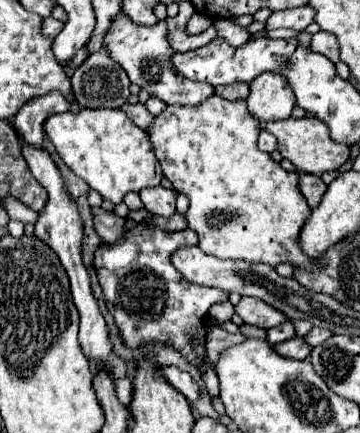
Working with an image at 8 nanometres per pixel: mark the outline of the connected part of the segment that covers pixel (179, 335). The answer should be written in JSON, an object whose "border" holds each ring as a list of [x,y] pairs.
{"border":[[[138,224],[136,228],[129,231],[127,238],[120,239],[115,244],[102,243],[96,250],[93,265],[98,270],[98,280],[102,286],[104,302],[108,312],[114,316],[114,322],[120,330],[120,338],[124,340],[126,348],[138,350],[144,348],[146,344],[164,344],[172,346],[176,352],[180,352],[192,366],[200,366],[202,358],[206,358],[206,348],[204,348],[204,320],[208,316],[208,308],[212,304],[220,304],[228,300],[228,294],[218,290],[218,288],[202,288],[186,282],[176,268],[170,264],[170,254],[176,252],[178,248],[184,246],[194,246],[196,236],[192,230],[182,230],[182,232],[164,232],[160,228],[148,228],[144,224]]]}

